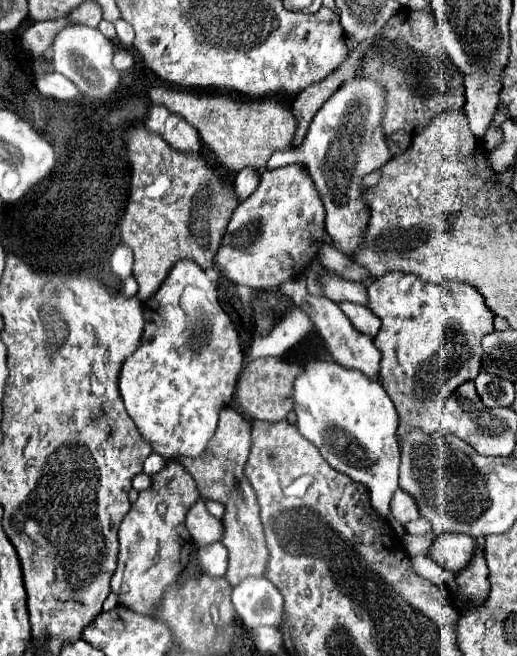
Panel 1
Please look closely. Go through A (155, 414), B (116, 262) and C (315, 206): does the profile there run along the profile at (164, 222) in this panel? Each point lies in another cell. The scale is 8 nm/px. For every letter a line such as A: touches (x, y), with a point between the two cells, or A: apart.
A: touches (169, 272)
B: touches (133, 257)
C: touches (220, 243)

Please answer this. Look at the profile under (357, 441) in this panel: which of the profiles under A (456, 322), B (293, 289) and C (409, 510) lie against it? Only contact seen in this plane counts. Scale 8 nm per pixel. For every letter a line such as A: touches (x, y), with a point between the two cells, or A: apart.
A: touches (393, 405)
B: touches (358, 371)
C: touches (390, 510)

